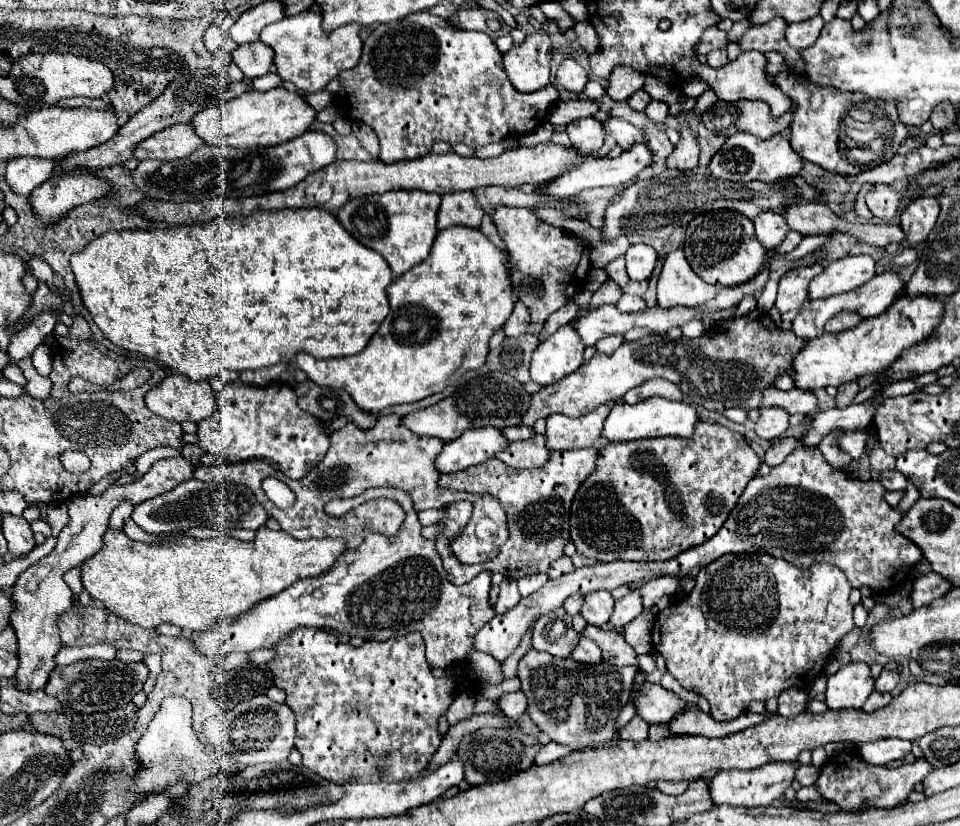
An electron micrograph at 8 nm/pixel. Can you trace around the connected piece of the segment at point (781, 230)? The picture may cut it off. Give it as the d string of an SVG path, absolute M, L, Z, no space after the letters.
M765 211L765 213L759 213L755 219L755 233L757 233L757 239L761 241L761 245L765 249L773 249L775 245L779 245L787 233L787 223L783 221L783 217L779 213L771 213L771 211Z

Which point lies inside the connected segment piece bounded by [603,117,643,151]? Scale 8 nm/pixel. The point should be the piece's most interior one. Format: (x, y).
(627, 135)

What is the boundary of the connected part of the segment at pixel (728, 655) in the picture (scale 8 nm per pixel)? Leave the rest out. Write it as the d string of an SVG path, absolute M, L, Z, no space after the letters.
M727 553L697 573L695 587L687 597L657 613L653 647L663 655L667 671L685 689L709 701L715 721L733 721L747 711L749 701L773 699L791 685L799 689L811 687L837 649L839 639L855 627L849 591L851 585L845 573L831 563L799 569L767 553Z

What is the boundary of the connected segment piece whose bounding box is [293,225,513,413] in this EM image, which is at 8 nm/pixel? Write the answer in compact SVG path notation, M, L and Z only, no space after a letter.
M455 225L439 231L429 257L413 269L405 271L401 277L393 279L393 283L387 287L391 311L377 333L371 337L369 345L357 353L357 357L315 359L309 357L309 353L297 353L293 367L305 371L307 377L317 385L329 385L347 391L353 401L357 401L357 407L371 413L399 403L413 403L443 391L465 371L479 369L485 363L489 337L503 327L509 313L513 311L511 279L505 267L507 259L507 253L499 251L479 229Z

